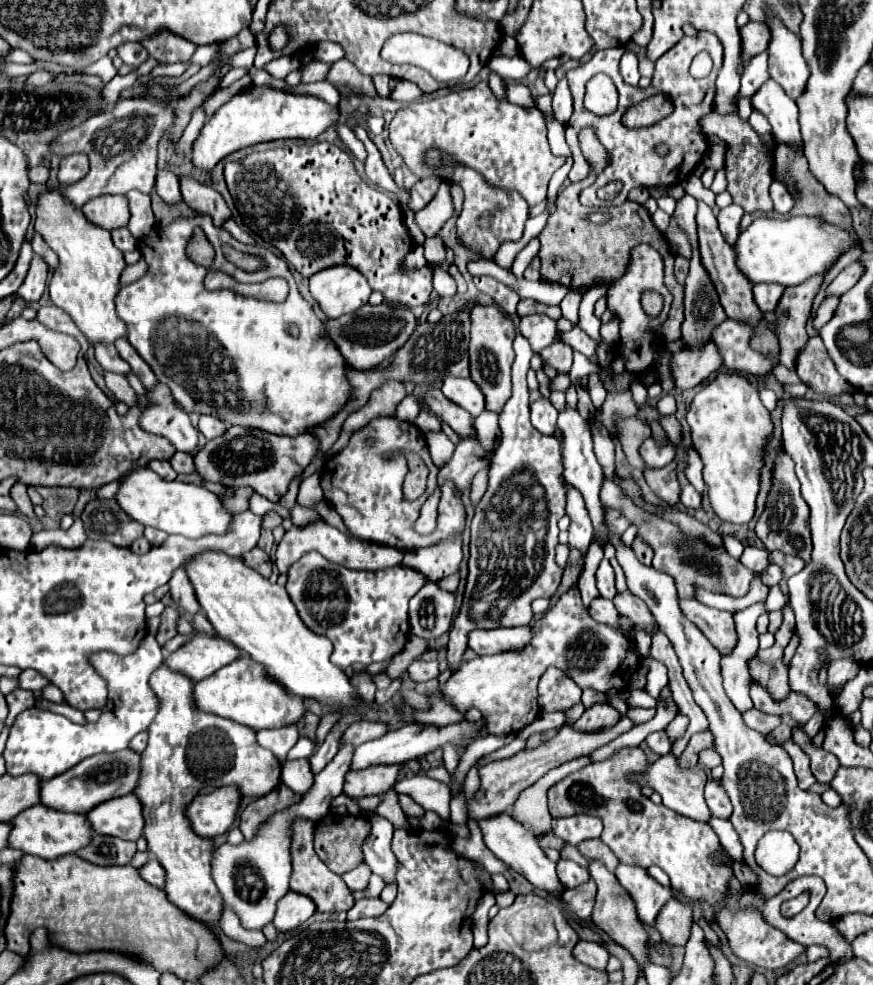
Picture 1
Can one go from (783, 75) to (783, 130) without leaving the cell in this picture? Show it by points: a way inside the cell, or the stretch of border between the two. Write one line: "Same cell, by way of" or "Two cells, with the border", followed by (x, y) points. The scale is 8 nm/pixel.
Two cells, with the border (771, 78), (776, 83), (778, 83), (780, 87), (782, 87), (782, 89), (786, 92), (786, 95), (790, 96), (790, 99), (796, 101)

